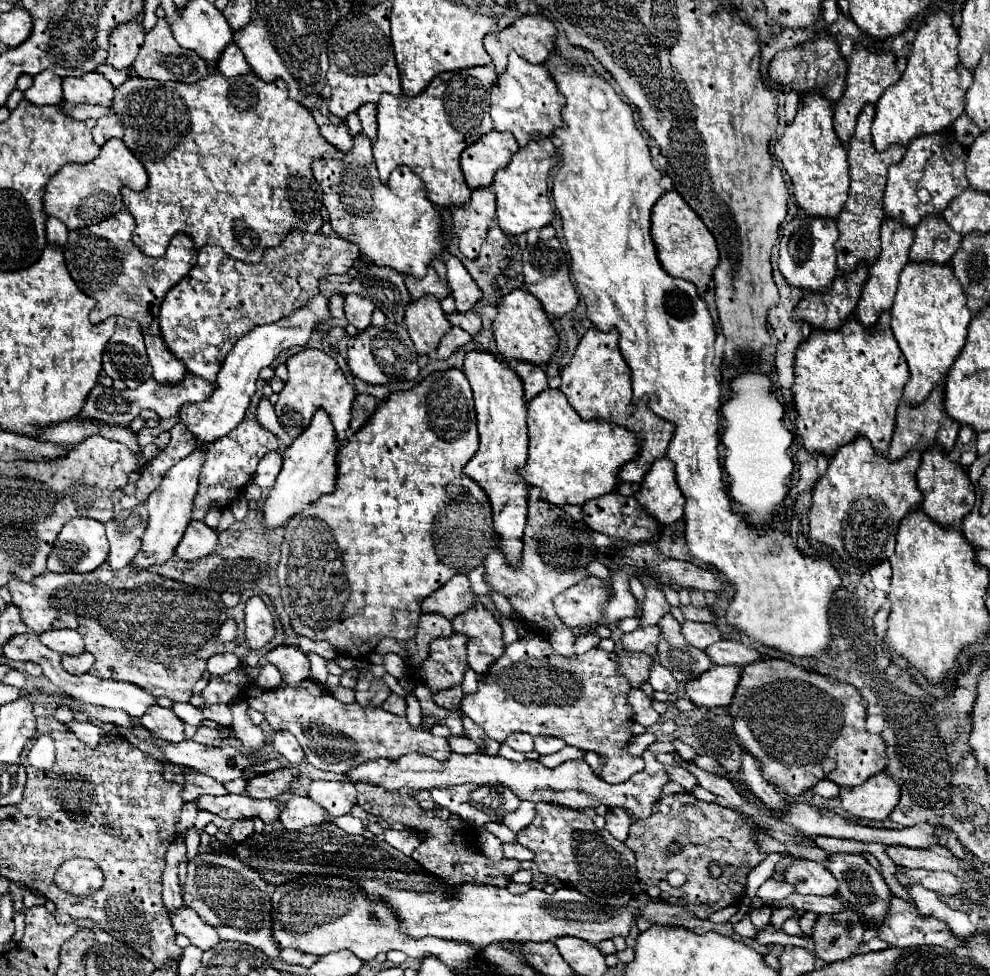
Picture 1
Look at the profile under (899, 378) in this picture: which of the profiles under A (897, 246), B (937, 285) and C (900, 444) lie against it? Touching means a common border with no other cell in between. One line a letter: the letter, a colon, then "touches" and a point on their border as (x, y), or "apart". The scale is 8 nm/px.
A: touches (873, 323)
B: touches (902, 354)
C: touches (894, 426)

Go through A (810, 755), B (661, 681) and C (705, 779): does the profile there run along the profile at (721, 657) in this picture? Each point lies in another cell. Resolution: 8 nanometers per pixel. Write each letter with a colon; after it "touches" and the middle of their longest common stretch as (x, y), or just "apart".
A: touches (754, 662)
B: apart
C: apart

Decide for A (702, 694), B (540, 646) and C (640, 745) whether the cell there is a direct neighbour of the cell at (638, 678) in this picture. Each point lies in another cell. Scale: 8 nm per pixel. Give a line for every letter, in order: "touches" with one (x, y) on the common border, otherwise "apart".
A: apart
B: touches (622, 672)
C: apart

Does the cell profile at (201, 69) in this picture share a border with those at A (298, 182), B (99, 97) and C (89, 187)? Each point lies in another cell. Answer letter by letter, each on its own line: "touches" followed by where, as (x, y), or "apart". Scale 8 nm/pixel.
A: touches (174, 81)
B: apart
C: apart

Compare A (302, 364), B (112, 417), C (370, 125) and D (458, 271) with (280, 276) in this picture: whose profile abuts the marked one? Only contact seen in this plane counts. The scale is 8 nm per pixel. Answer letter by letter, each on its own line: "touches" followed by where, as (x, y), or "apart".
A: apart
B: touches (200, 376)
C: apart
D: apart

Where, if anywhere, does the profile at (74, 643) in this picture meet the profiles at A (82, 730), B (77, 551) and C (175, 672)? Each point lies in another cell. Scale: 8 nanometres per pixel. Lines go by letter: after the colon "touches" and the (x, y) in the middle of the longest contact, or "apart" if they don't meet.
A: apart
B: apart
C: touches (68, 628)

